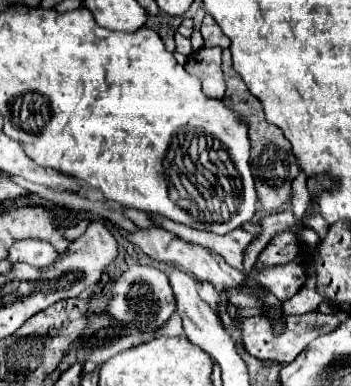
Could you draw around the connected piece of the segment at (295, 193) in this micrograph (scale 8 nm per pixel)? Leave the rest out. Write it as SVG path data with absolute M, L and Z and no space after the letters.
M299 168L298 176L292 181L292 210L298 219L303 219L311 206L311 197L306 185L307 177Z

